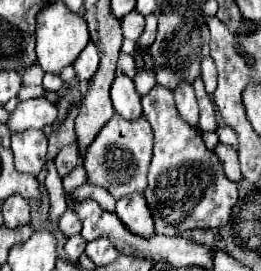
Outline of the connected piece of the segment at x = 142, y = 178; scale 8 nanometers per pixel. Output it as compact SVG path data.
M114 114L110 122L100 130L98 138L86 150L84 168L88 172L88 182L106 188L116 200L132 194L144 192L148 164L152 160L152 130L146 118L138 118L138 122L126 122Z

